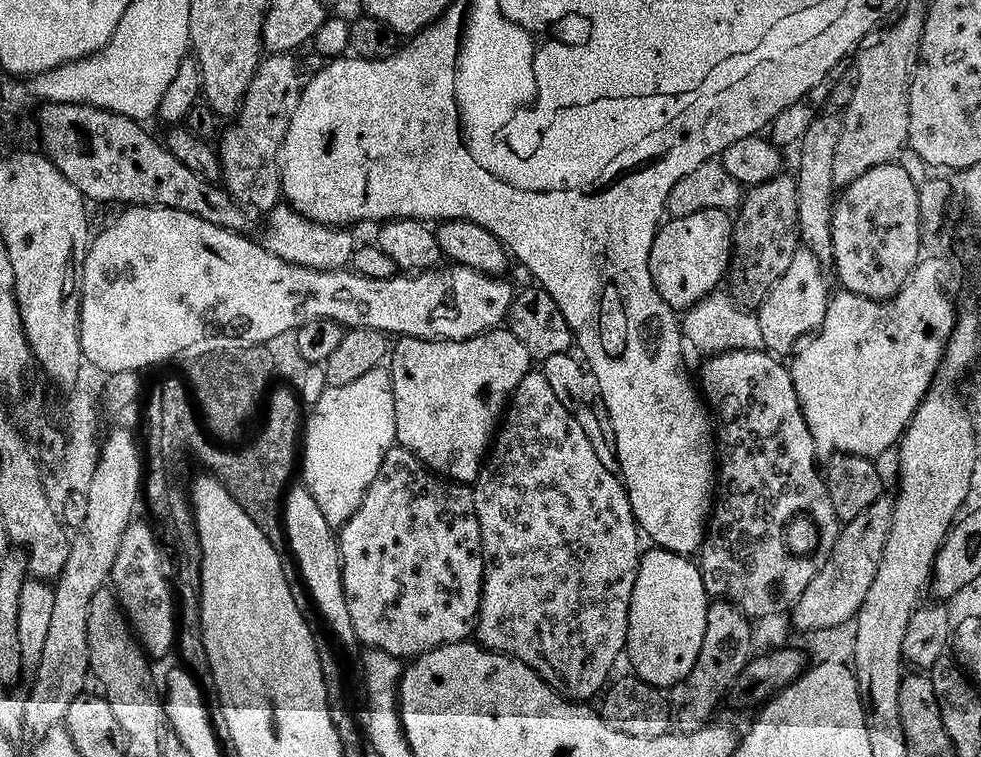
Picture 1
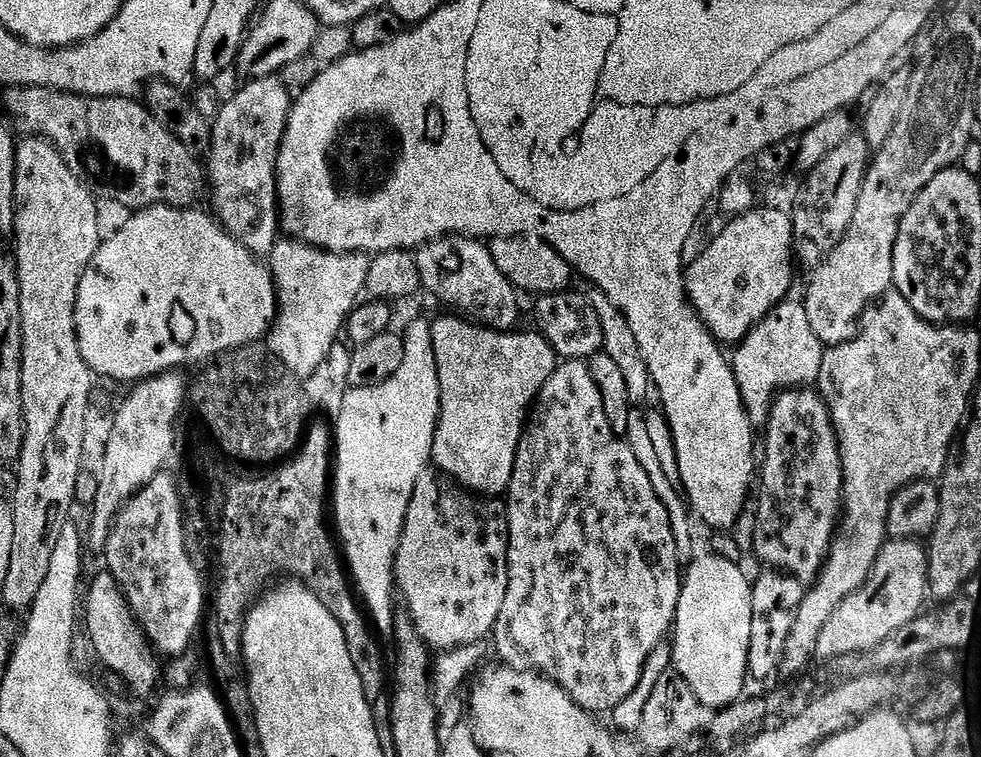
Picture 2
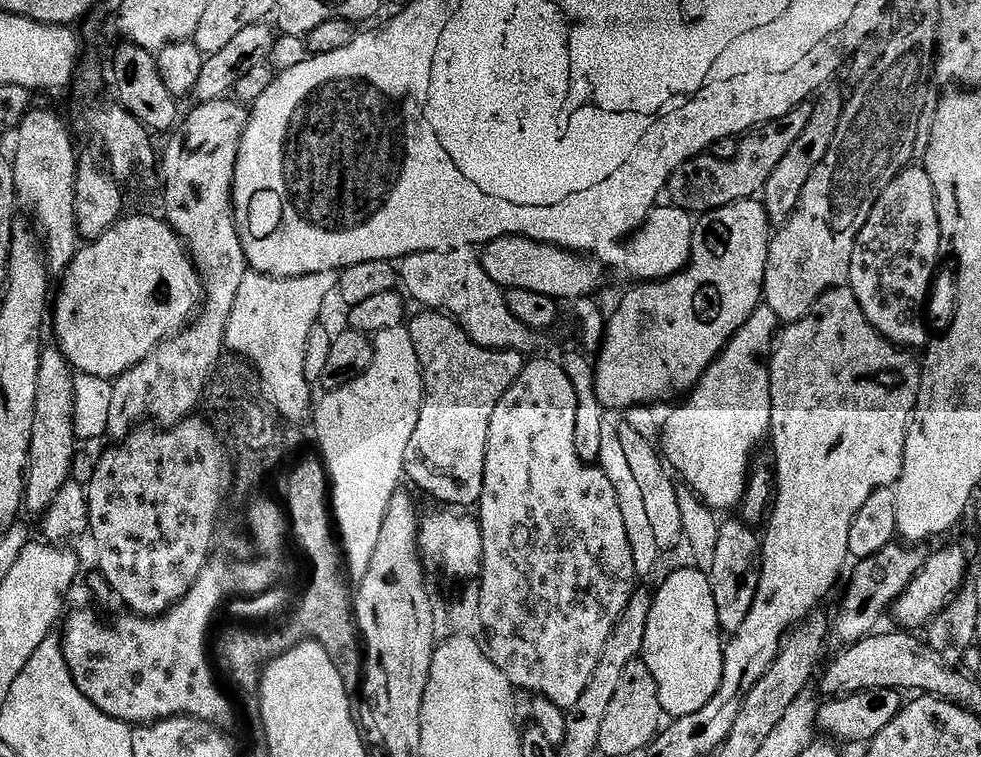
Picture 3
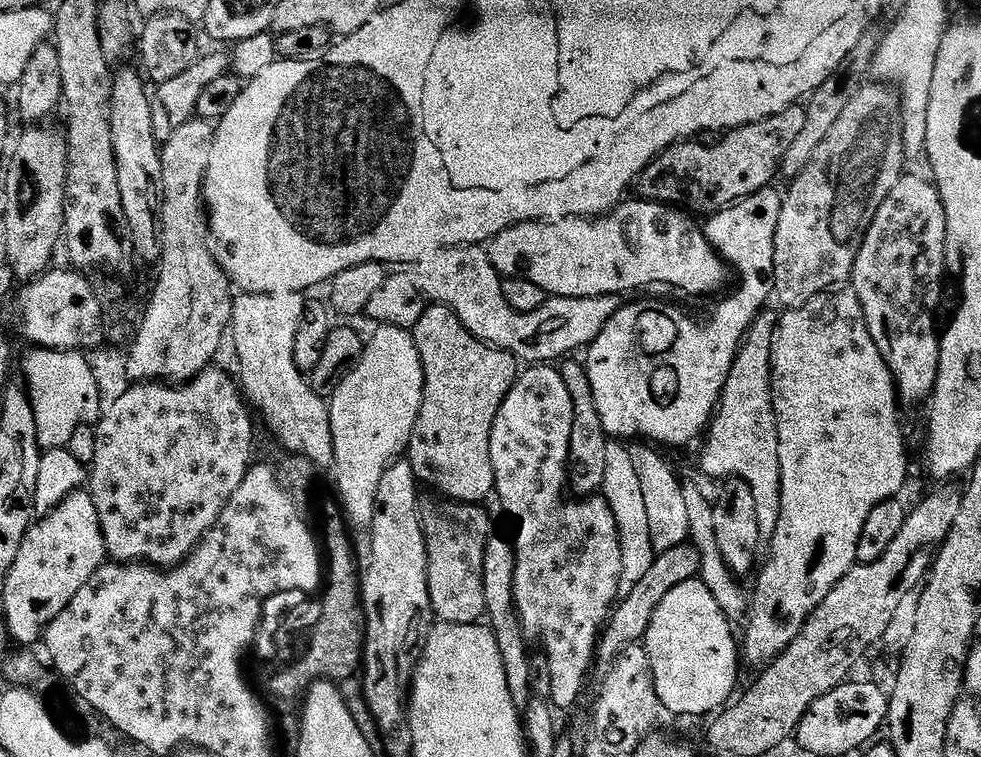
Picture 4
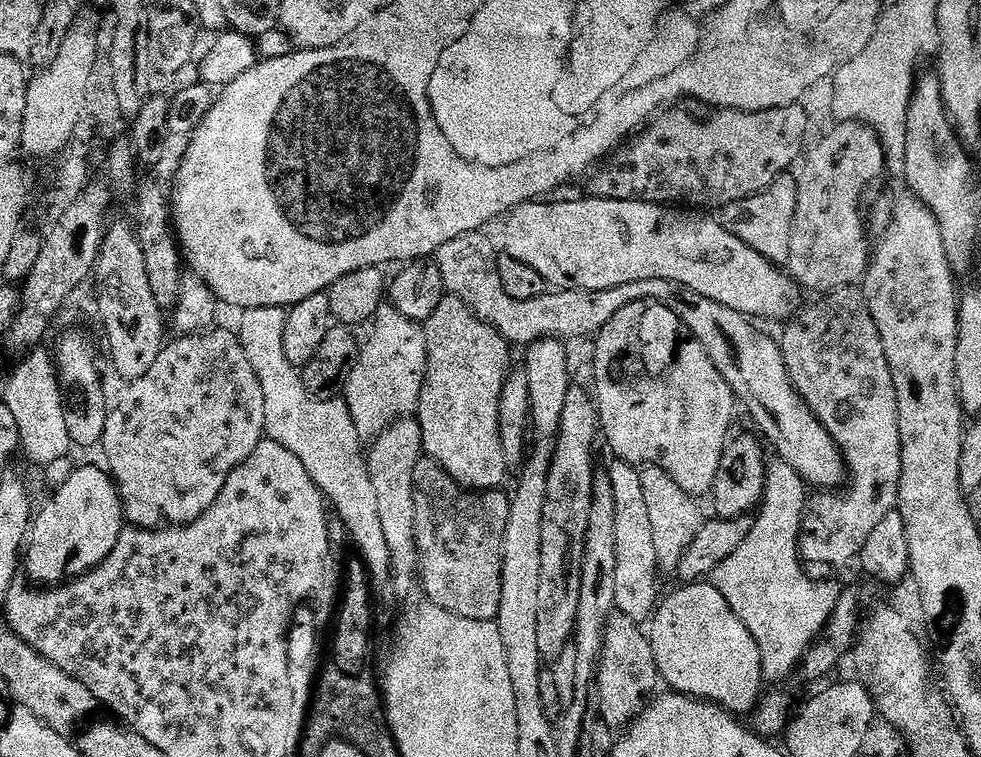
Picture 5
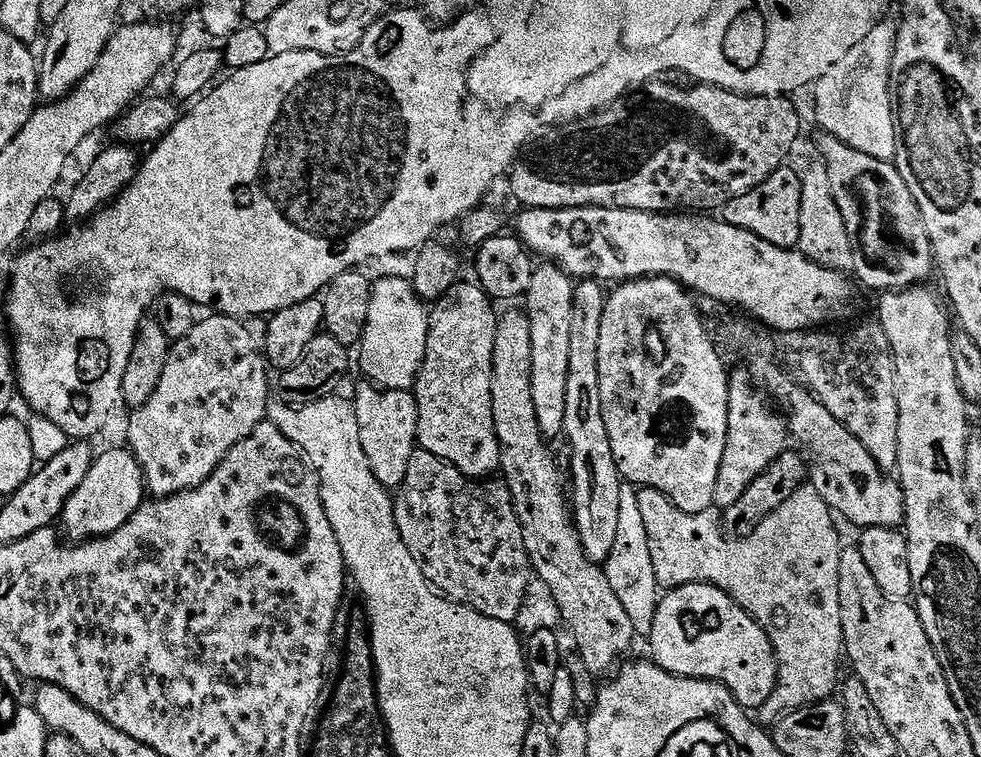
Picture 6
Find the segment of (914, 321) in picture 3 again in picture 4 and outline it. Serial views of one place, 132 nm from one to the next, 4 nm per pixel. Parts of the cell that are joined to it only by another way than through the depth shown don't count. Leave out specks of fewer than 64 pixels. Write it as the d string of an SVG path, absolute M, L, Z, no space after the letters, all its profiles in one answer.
M904 174L897 185L886 196L886 200L882 202L881 208L877 212L872 224L869 226L868 233L865 234L865 240L861 244L861 250L858 252L857 261L854 262L854 268L850 281L850 286L858 294L858 298L862 302L862 310L866 318L866 326L870 330L870 338L874 338L874 342L878 346L878 350L882 354L882 358L888 364L888 368L892 372L892 377L896 380L898 396L905 405L920 404L931 401L933 392L936 391L936 383L938 382L938 366L940 365L940 336L936 332L936 307L940 304L940 299L944 296L944 267L950 261L950 253L948 250L948 235L946 234L946 210L942 206L942 198L939 190L936 189L935 183L931 179L923 180L920 176L910 176Z

